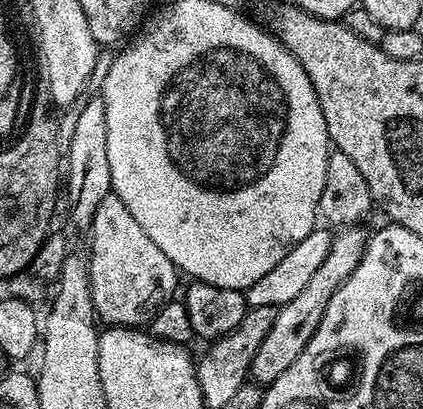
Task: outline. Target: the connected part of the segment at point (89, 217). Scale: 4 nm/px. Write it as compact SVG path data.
M96 96L88 103L83 103L84 111L76 118L72 126L72 139L66 142L66 170L72 173L72 179L67 179L66 190L72 193L72 222L78 229L87 231L94 220L94 214L98 212L98 206L106 196L112 193L112 181L110 180L110 160L106 156L106 108L103 97Z

